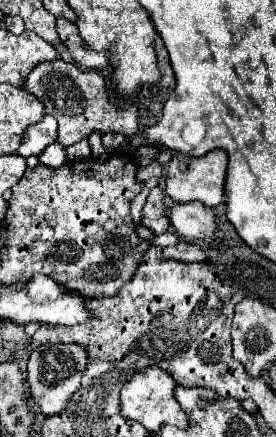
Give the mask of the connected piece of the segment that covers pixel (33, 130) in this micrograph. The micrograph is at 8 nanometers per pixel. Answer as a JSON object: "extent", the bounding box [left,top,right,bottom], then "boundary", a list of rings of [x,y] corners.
{"extent":[17,114,57,158],"boundary":[[[45,114],[37,124],[31,124],[23,132],[23,138],[21,138],[17,152],[25,158],[31,154],[39,156],[43,152],[43,148],[47,144],[51,144],[53,140],[57,140],[57,120],[49,114]]]}

